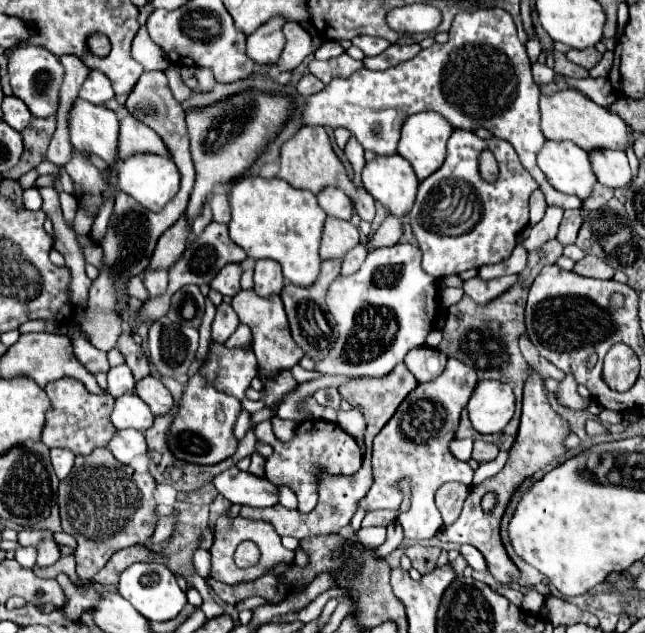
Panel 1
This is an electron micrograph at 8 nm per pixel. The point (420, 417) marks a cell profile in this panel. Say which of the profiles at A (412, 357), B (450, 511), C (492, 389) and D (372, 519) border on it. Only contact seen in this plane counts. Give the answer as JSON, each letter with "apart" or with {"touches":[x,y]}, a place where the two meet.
{"A":{"touches":[438,375]},"B":{"touches":[438,489]},"C":{"touches":[471,394]},"D":{"touches":[383,508]}}

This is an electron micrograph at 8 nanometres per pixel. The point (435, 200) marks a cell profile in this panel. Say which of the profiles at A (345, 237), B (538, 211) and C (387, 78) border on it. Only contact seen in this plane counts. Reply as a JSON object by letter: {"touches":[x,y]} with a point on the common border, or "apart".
{"A":"apart","B":{"touches":[528,206]},"C":{"touches":[518,158]}}

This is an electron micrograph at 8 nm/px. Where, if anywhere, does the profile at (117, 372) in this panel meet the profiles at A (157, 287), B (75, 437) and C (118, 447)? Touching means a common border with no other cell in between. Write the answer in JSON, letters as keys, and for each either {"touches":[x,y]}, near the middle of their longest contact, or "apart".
{"A":"apart","B":{"touches":[110,394]},"C":"apart"}

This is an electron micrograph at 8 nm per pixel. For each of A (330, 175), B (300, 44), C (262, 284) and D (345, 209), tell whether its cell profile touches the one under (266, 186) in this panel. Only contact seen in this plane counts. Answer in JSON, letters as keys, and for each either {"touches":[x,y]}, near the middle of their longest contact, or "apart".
{"A":{"touches":[295,187]},"B":"apart","C":{"touches":[275,261]},"D":{"touches":[320,206]}}

